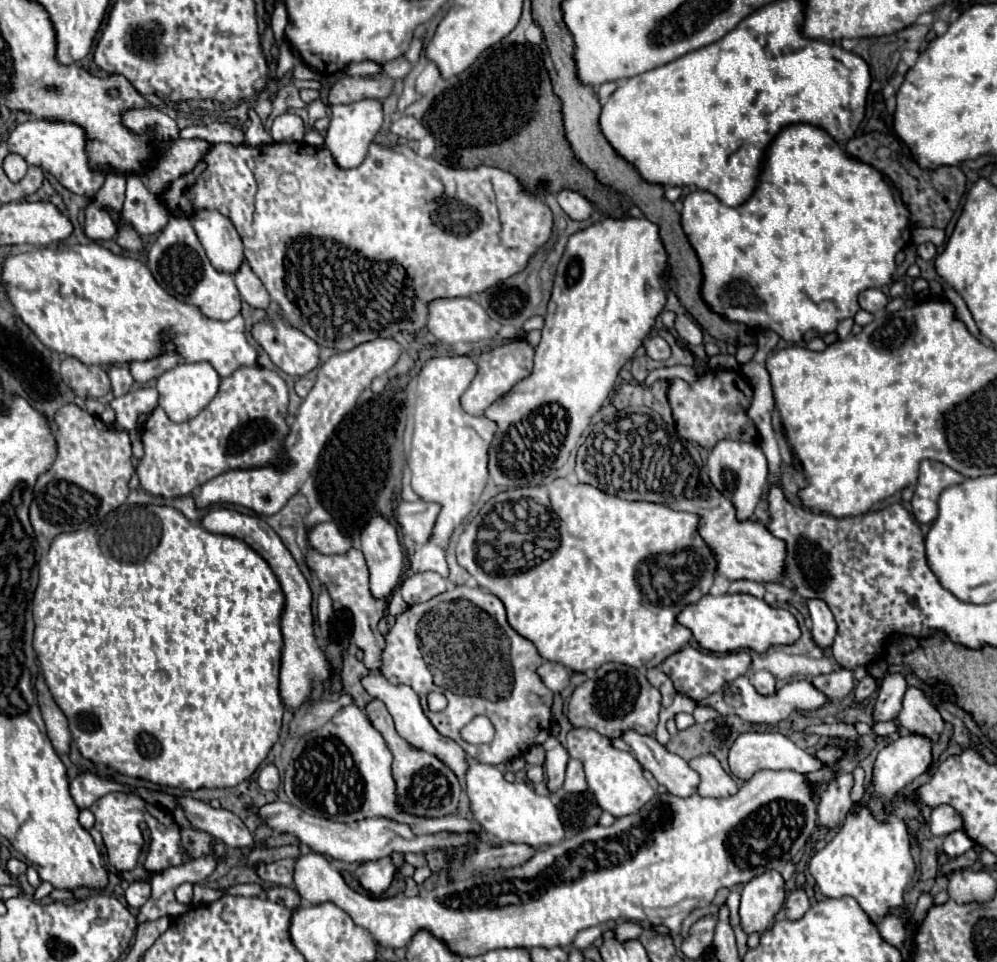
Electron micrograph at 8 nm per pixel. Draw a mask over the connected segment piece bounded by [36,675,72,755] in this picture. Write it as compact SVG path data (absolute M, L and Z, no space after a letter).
M42 675L36 681L36 689L38 689L38 701L40 701L40 709L42 709L42 717L46 721L46 729L48 729L48 737L54 745L54 749L58 753L68 755L70 753L70 731L68 731L68 721L66 715L60 711L60 707L54 703Z

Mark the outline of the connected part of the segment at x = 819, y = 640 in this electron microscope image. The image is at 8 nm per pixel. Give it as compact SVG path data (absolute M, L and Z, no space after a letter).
M808 601L808 611L810 611L810 619L812 619L812 639L814 643L824 651L832 647L832 641L836 637L836 621L830 613L830 609L826 609L824 601Z

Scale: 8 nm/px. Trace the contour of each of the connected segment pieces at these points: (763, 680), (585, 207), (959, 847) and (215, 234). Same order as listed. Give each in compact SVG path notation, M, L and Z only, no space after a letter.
M756 671L752 675L752 685L754 689L760 693L760 695L772 695L774 693L774 685L776 685L776 679L772 673L768 671Z
M564 189L564 191L558 193L558 203L560 203L560 207L564 209L564 213L570 219L574 219L574 221L586 221L586 219L590 219L592 205L580 193L574 193L574 191Z
M958 831L958 833L950 833L950 835L944 837L942 851L944 851L950 859L956 859L956 857L960 857L962 853L966 853L972 845L974 845L974 841L972 841L964 831Z
M198 213L192 225L214 269L236 275L244 263L244 247L234 225L220 213Z

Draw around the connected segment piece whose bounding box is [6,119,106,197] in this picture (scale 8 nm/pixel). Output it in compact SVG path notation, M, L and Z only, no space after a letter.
M28 119L8 133L6 143L10 153L24 157L30 165L38 165L42 171L54 175L62 187L66 187L76 195L92 197L104 183L106 173L92 173L88 167L84 151L84 133L82 129L78 129L78 125Z

